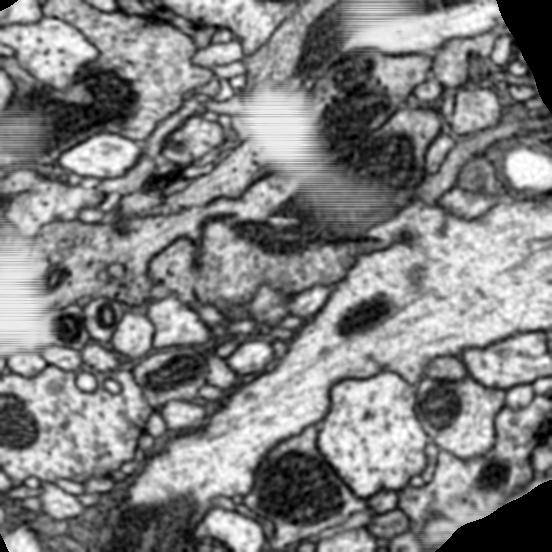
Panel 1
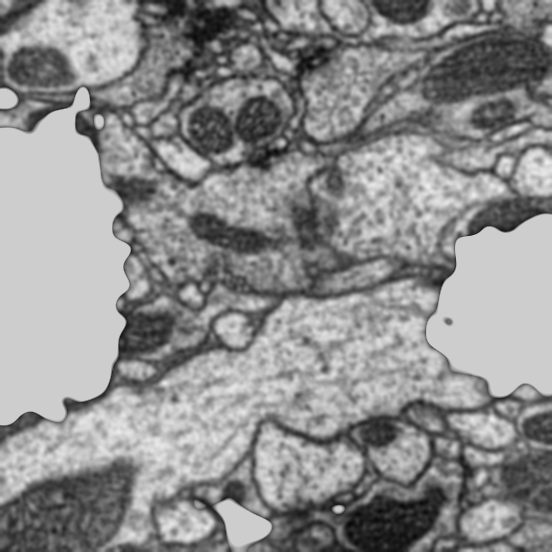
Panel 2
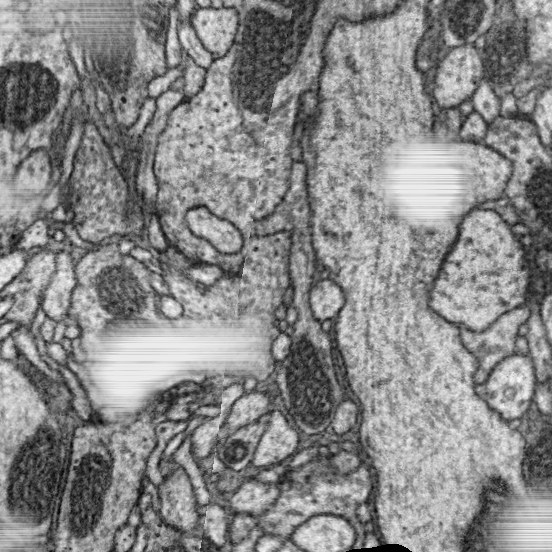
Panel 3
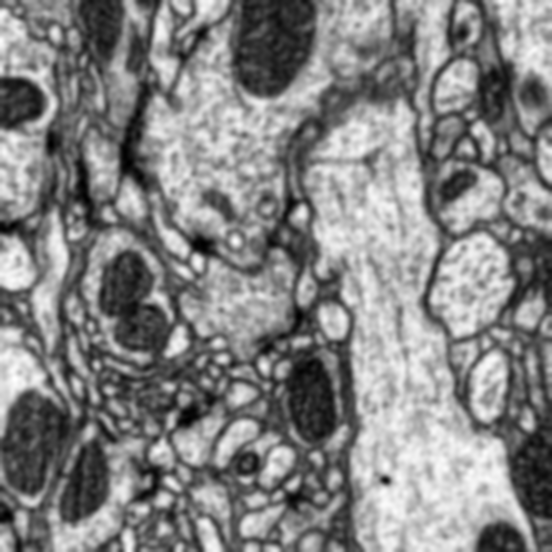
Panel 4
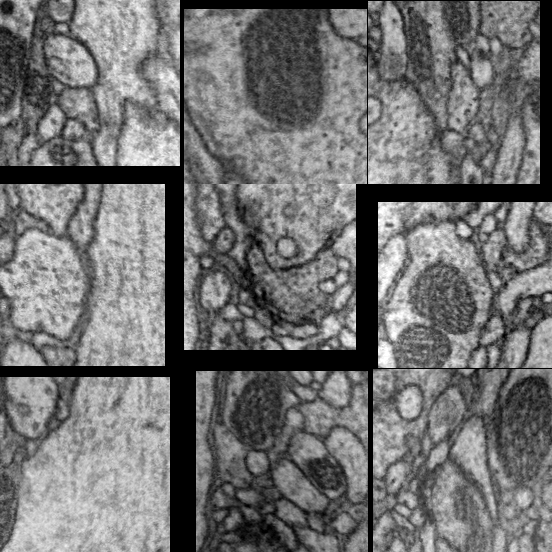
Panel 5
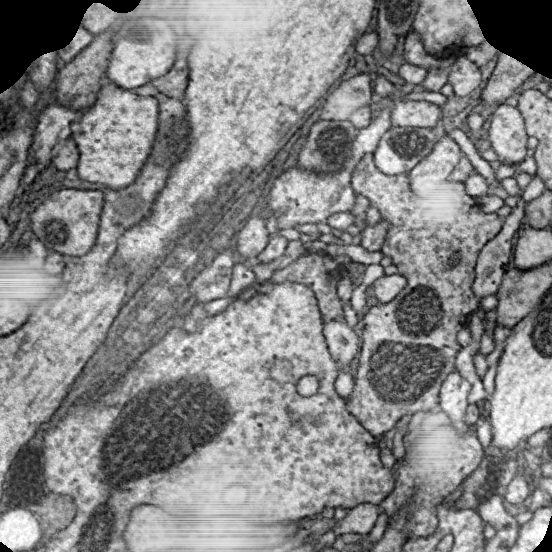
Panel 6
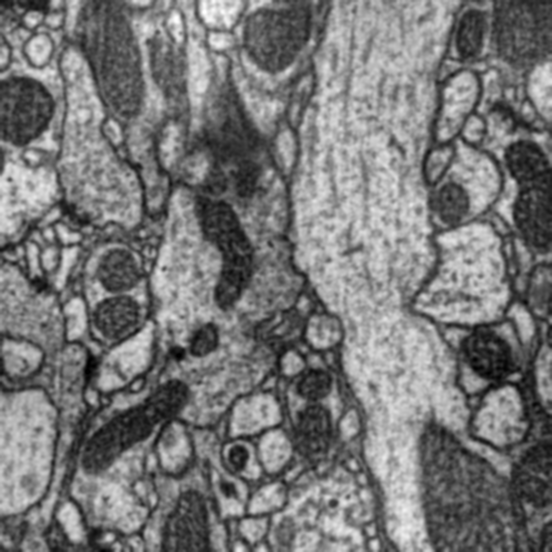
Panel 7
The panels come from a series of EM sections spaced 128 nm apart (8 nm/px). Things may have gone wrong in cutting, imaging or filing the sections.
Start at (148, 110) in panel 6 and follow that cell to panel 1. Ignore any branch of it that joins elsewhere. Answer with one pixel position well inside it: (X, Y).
(372, 434)

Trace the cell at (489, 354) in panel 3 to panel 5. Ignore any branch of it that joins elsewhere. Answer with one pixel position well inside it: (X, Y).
(62, 361)

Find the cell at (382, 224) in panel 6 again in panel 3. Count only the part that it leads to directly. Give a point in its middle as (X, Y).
(205, 435)

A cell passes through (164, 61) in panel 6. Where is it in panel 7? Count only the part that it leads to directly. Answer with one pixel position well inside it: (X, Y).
(501, 420)

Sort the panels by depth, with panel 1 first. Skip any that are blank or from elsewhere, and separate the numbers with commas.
1, 7, 2, 3, 4, 5, 6

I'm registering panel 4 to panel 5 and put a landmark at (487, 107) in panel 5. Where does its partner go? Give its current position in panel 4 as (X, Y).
(66, 99)

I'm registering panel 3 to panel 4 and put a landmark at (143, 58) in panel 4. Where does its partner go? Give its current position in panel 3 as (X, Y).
(148, 73)

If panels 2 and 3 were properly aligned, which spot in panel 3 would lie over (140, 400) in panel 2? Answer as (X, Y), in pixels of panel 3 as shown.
(379, 415)

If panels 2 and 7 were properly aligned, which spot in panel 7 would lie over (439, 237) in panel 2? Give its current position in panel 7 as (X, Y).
(265, 109)

